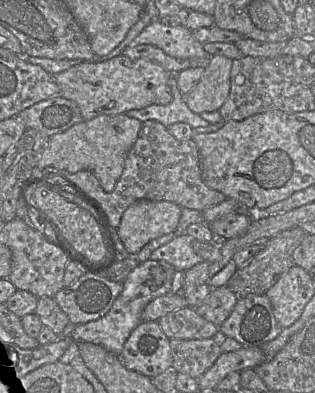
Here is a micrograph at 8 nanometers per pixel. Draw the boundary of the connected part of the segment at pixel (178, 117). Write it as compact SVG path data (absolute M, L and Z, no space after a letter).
M176 74L170 75L167 82L172 87L174 99L170 104L160 105L157 102L141 109L129 110L125 114L129 117L145 122L155 120L169 127L175 123L187 123L192 128L206 127L209 122L204 120L199 114L194 113L189 109L184 102L181 92L177 87Z

